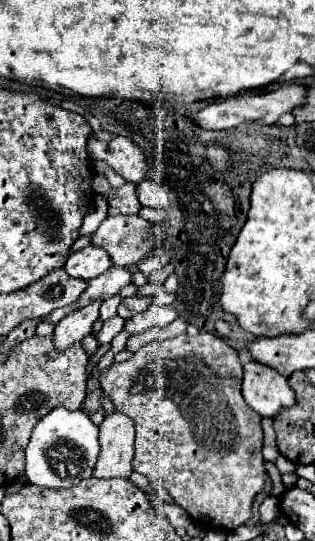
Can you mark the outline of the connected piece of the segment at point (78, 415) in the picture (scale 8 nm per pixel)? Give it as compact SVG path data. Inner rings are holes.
M64 407L52 409L34 427L26 447L26 483L40 489L70 489L92 477L100 453L98 427L84 411L68 411Z

